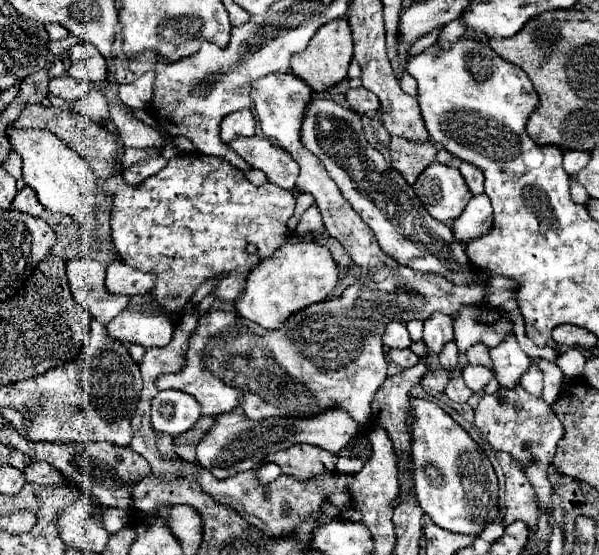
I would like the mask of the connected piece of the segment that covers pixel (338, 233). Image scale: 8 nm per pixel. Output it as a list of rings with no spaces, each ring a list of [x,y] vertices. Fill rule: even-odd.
[[[274,74],[266,76],[262,80],[262,100],[254,102],[254,110],[258,120],[262,122],[262,132],[266,138],[274,138],[270,142],[286,148],[290,156],[298,162],[300,166],[300,176],[296,180],[296,188],[300,192],[308,192],[314,196],[316,206],[324,218],[324,226],[332,238],[336,238],[350,260],[360,266],[362,276],[372,276],[374,272],[388,272],[388,276],[394,276],[392,284],[388,286],[350,286],[344,292],[344,298],[338,302],[318,302],[294,316],[278,328],[278,330],[266,330],[260,324],[242,320],[242,316],[226,310],[210,310],[206,312],[194,336],[190,338],[190,348],[186,352],[186,366],[178,374],[162,374],[156,380],[158,390],[180,390],[186,394],[192,394],[200,406],[204,416],[218,416],[224,412],[232,412],[234,408],[242,408],[244,414],[250,420],[262,420],[270,416],[314,416],[328,406],[342,406],[350,412],[358,424],[370,424],[370,400],[374,398],[374,392],[380,388],[380,384],[386,380],[386,358],[382,354],[382,332],[384,328],[398,320],[398,322],[408,322],[408,320],[426,320],[434,312],[442,312],[448,316],[454,316],[462,306],[482,306],[482,308],[502,308],[502,304],[510,298],[514,298],[514,284],[510,284],[510,278],[500,278],[494,276],[486,286],[454,286],[442,276],[436,274],[418,274],[412,268],[406,268],[398,264],[396,260],[390,260],[382,248],[378,248],[378,242],[374,240],[374,234],[362,220],[358,220],[358,214],[350,204],[346,204],[344,196],[338,192],[338,186],[334,180],[330,180],[326,168],[322,168],[322,162],[318,162],[312,152],[306,152],[306,148],[300,144],[300,126],[302,126],[302,110],[306,104],[314,98],[310,88],[302,84],[294,74]]]

